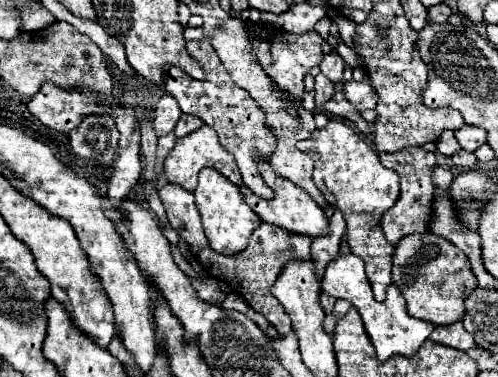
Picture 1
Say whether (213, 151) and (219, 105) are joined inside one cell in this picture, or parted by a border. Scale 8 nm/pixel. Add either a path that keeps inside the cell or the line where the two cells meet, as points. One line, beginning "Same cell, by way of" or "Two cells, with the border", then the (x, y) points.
Two cells, with the border (205, 124), (216, 131), (220, 145), (233, 155), (242, 176), (242, 184)

